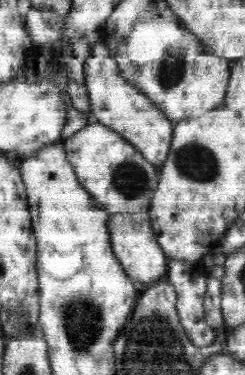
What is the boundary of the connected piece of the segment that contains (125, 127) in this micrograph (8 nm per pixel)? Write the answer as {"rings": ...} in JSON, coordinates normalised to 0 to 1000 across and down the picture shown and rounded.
{"rings":[[[416,107],[400,120],[376,123],[371,152],[343,179],[343,213],[367,256],[367,288],[392,309],[388,323],[502,360],[629,443],[649,448],[682,432],[714,331],[600,253],[494,200],[478,168],[449,152],[445,131]]]}

